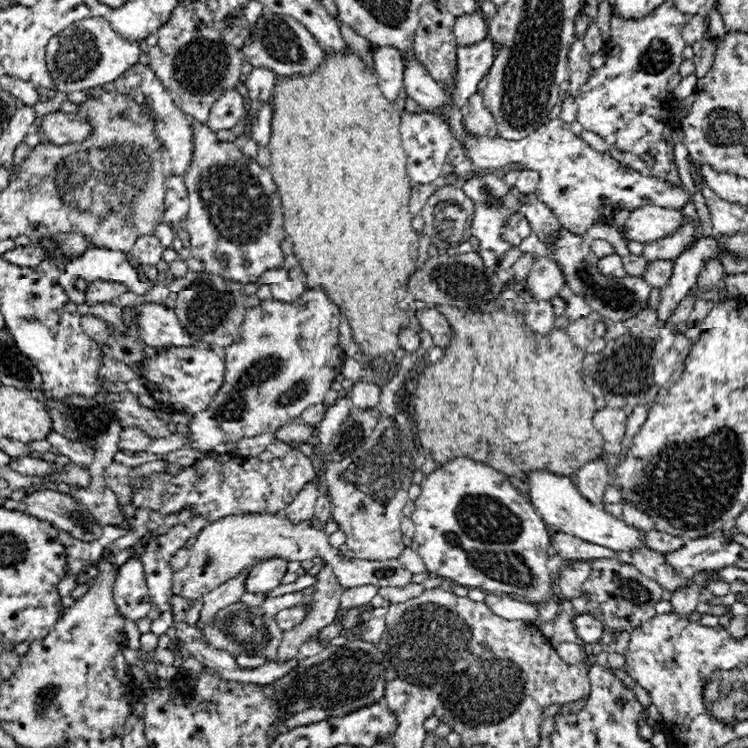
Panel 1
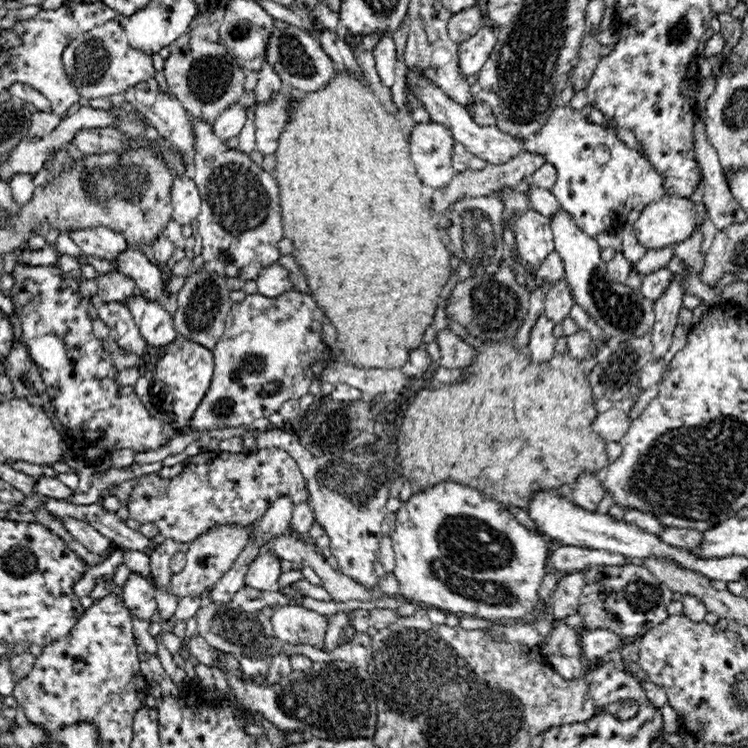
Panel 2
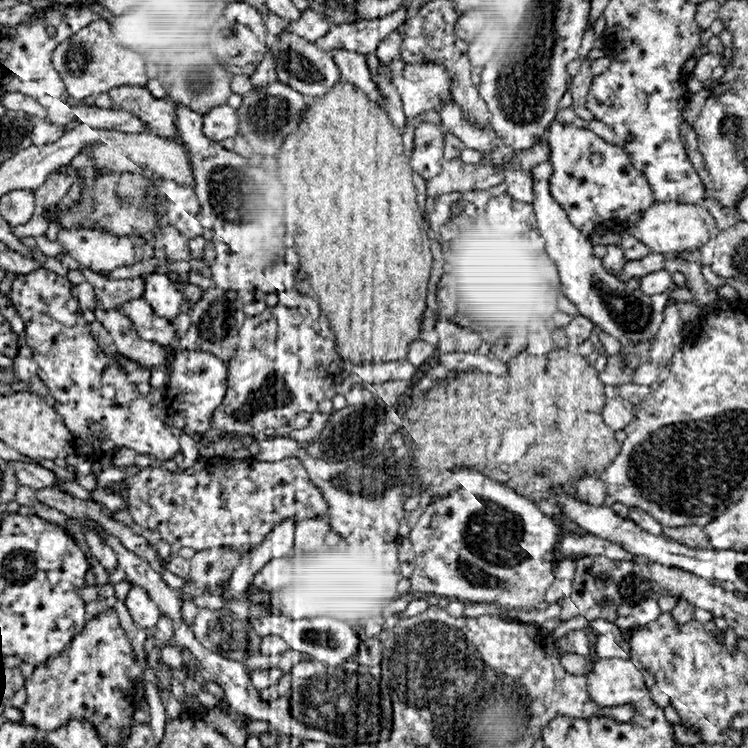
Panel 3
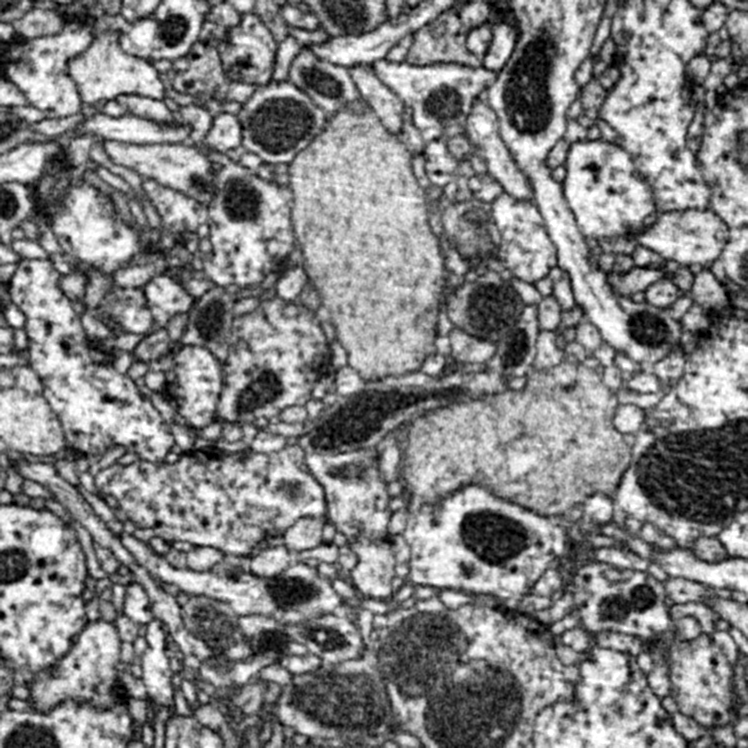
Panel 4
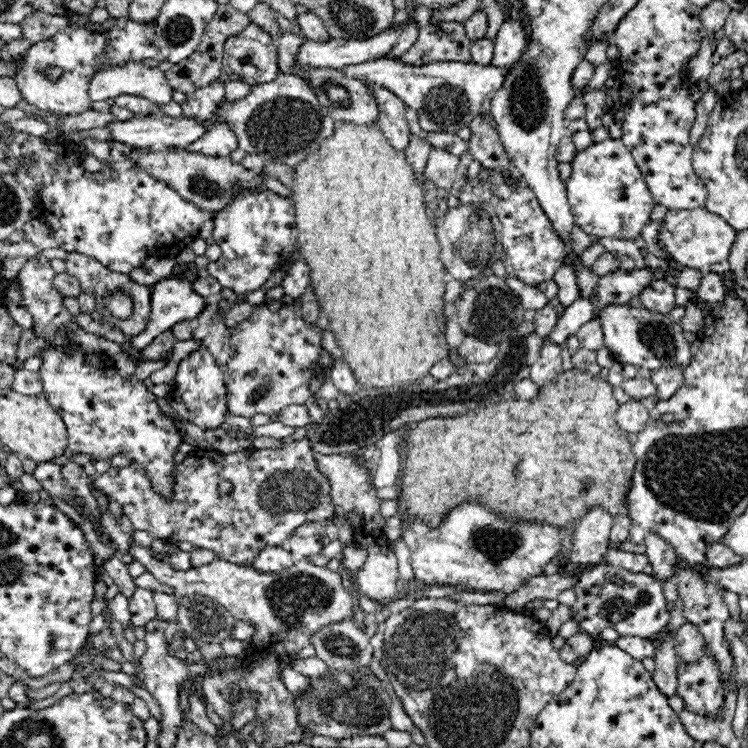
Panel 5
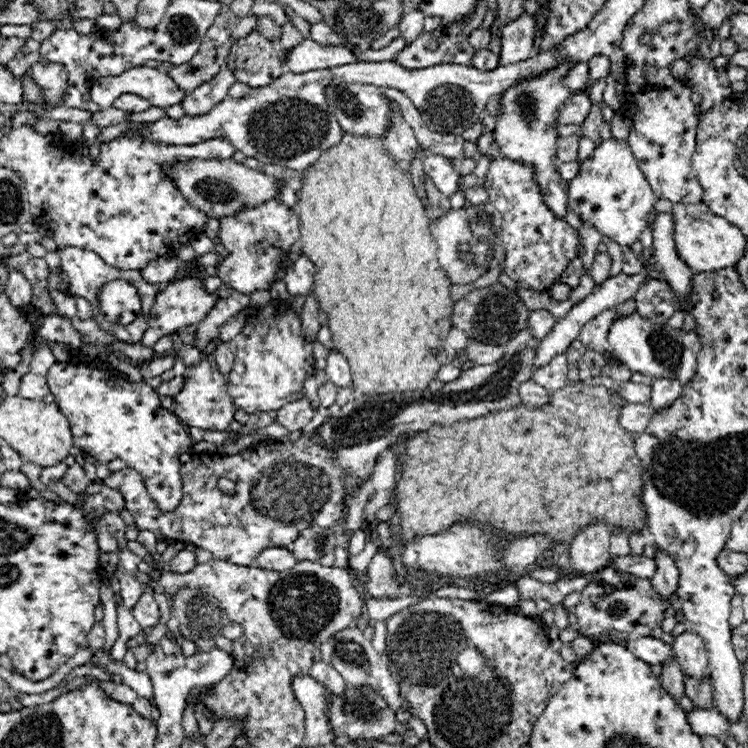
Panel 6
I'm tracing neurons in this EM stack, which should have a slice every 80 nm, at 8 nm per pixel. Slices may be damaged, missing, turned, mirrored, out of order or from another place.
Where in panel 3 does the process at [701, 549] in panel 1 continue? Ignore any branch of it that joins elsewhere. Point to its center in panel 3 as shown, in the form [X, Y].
[743, 524]

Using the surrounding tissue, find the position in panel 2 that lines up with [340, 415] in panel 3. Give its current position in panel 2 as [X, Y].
[326, 406]

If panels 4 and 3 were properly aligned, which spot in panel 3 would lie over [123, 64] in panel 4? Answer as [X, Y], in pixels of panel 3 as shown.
[116, 57]

